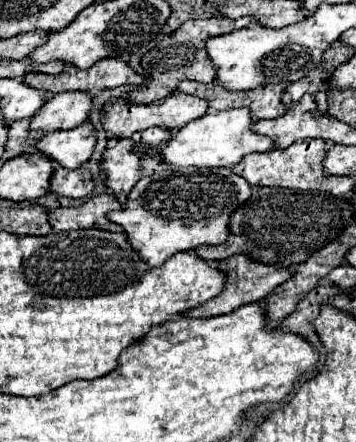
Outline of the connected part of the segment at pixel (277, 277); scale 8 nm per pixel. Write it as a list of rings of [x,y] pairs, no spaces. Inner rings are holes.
[[[237,254],[237,256],[231,256],[227,260],[221,260],[219,268],[223,272],[227,272],[227,276],[229,276],[227,284],[225,284],[225,290],[219,296],[215,296],[213,300],[189,310],[187,316],[191,316],[191,318],[211,318],[211,316],[219,316],[219,314],[229,314],[231,310],[235,310],[243,304],[261,302],[269,294],[273,294],[273,290],[279,284],[289,280],[289,276],[293,276],[293,270],[295,270],[295,268],[277,268],[277,266],[271,266],[271,264],[265,264],[265,262],[257,262],[255,258],[249,258],[245,254]]]

